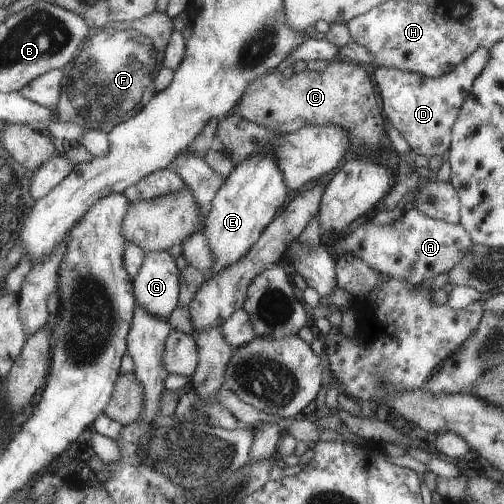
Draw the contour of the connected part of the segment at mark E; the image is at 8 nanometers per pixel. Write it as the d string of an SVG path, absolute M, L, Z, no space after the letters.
M273 145L265 147L233 168L211 200L211 207L201 230L207 238L213 256L213 263L205 272L207 279L236 264L250 252L264 234L265 228L276 218L284 200L289 200L288 191L285 175L273 154Z

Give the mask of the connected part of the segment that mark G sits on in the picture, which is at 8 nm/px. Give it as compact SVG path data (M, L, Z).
M145 251L142 266L132 280L133 293L152 316L168 321L172 311L179 306L179 272L175 258L168 251Z

